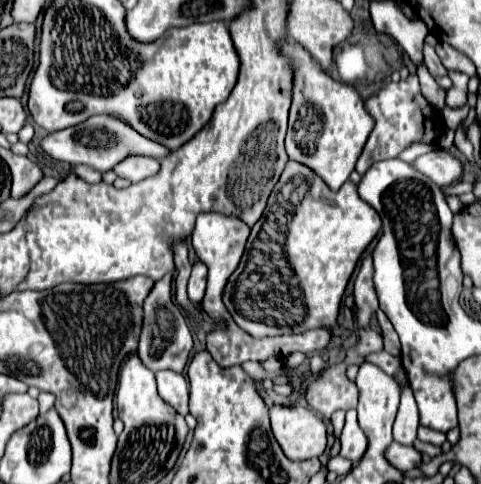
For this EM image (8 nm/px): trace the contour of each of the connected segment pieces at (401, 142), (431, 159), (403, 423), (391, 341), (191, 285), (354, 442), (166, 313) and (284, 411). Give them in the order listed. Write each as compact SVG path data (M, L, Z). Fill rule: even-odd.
M410 74L406 80L390 82L384 86L378 94L370 96L364 102L368 114L374 118L374 130L370 132L370 138L356 162L356 172L362 176L374 162L396 158L404 148L408 148L414 142L426 142L424 140L424 112L422 108L428 106L428 100L420 94L418 76Z
M432 150L424 156L418 156L412 166L432 178L432 182L436 182L438 186L458 182L462 174L462 164L446 150Z
M408 384L402 386L402 402L394 422L394 440L400 444L414 444L418 430L418 408Z
M376 310L376 320L382 328L382 336L384 336L384 350L398 356L400 354L400 340L398 340L398 334L394 330L394 326L390 324L390 320L386 318L386 314L382 310Z
M198 260L192 266L192 274L190 274L190 280L188 280L188 298L192 302L200 302L204 298L204 292L206 292L206 276L208 276L208 268Z
M348 410L348 412L346 412L346 426L344 426L344 430L342 430L340 442L342 442L340 456L350 458L350 460L354 460L354 462L358 462L358 460L364 456L366 446L368 446L368 440L366 440L366 434L362 432L362 428L358 426L356 410Z
M166 274L158 282L154 282L152 292L144 300L144 324L142 324L142 334L140 334L140 344L138 344L138 356L148 366L150 370L174 370L182 372L188 356L192 352L192 332L186 324L186 316L180 310L178 304L172 300L172 274Z
M272 406L272 434L290 460L308 460L326 450L326 426L320 416L302 406Z

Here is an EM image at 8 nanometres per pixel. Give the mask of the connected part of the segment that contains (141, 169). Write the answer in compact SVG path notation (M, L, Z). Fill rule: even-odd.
M126 156L114 168L114 172L116 172L118 178L126 178L130 182L140 182L144 178L150 178L158 170L160 170L160 160L148 158L148 156Z

